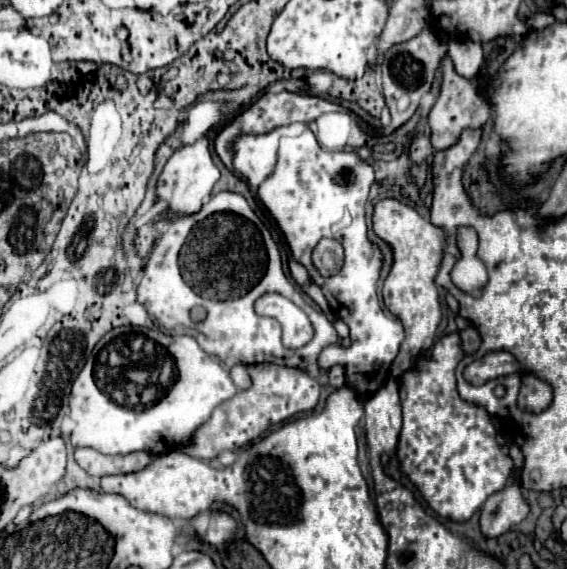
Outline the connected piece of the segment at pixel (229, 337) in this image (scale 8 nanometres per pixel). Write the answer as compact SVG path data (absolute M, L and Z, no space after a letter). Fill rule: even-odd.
M221 191L221 193L213 195L209 199L209 203L205 203L205 207L201 207L201 211L197 215L189 215L185 219L175 219L169 225L169 229L163 233L159 243L149 253L145 275L137 287L137 301L147 309L147 313L153 317L153 321L159 327L163 327L165 333L171 333L173 327L185 327L185 329L195 331L195 333L187 333L187 335L193 335L205 353L215 355L227 367L233 367L239 363L241 365L277 363L277 365L303 369L311 377L317 377L319 375L319 353L329 345L341 345L341 337L337 335L333 323L325 317L325 313L315 309L313 305L309 305L305 295L299 291L299 287L291 279L287 279L287 275L283 273L279 249L277 249L271 233L261 223L261 219L255 215L255 211L249 207L245 197L239 193ZM191 255L201 255L201 261L197 261L197 259L193 261ZM179 263L183 263L183 275L181 275ZM265 293L279 293L287 299L295 299L295 305L307 313L307 317L315 329L315 335L307 345L303 345L299 349L283 347L281 325L271 317L261 317L255 313L255 301L259 297L263 297ZM197 305L203 305L213 315L207 315L205 321L201 321L201 323L193 323L189 317L189 311Z

